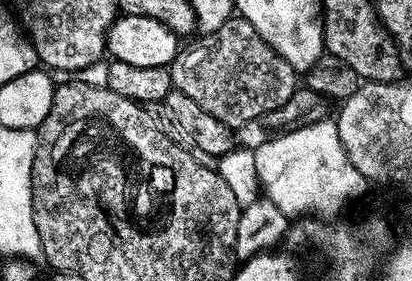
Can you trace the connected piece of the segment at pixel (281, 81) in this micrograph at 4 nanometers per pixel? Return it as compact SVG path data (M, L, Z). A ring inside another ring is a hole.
M230 17L220 29L202 41L187 53L184 50L177 53L169 66L172 87L197 101L229 129L235 130L265 112L282 107L298 89L297 71L262 40L246 19Z

